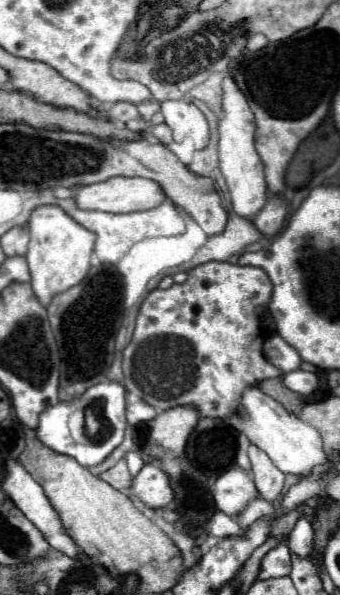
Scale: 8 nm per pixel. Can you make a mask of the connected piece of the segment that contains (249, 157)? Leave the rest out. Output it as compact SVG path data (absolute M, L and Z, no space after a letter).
M226 77L222 87L224 87L224 101L222 101L224 115L218 121L220 171L226 179L234 213L238 213L240 217L252 219L266 205L266 197L268 197L268 189L266 189L266 181L264 181L264 167L262 167L262 161L254 147L254 129L256 129L254 115L248 107L244 93L238 89L238 85L234 83L232 77Z

